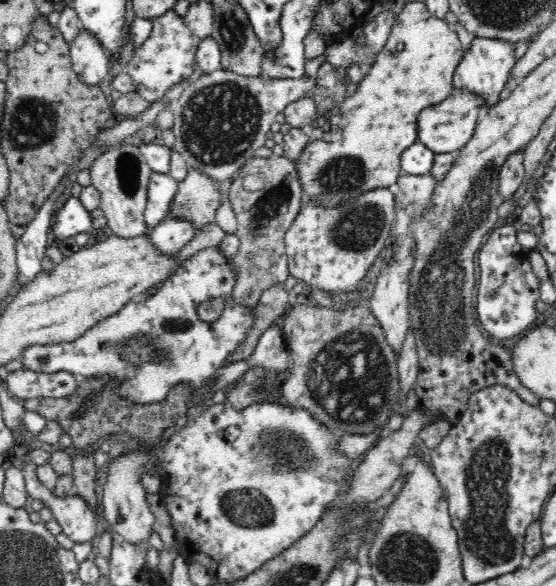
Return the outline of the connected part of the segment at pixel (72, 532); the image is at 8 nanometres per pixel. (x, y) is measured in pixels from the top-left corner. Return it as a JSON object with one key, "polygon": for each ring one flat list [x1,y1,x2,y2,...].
{"polygon":[[34,464,23,466,26,491,33,500,39,500,53,515,62,533,75,543,92,542,97,532,97,515,89,503,79,494,58,497,52,490,38,481]]}

